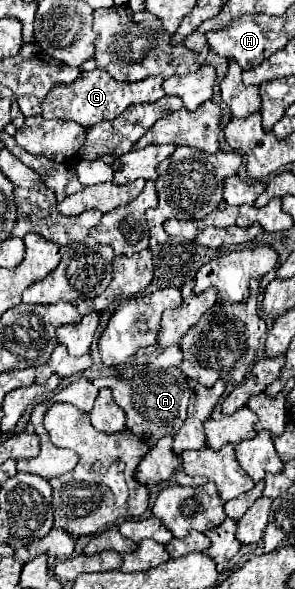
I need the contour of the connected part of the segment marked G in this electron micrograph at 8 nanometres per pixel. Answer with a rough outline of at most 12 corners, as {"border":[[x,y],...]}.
{"border":[[105,71],[55,85],[43,117],[91,127],[155,103],[163,77],[117,83]]}

